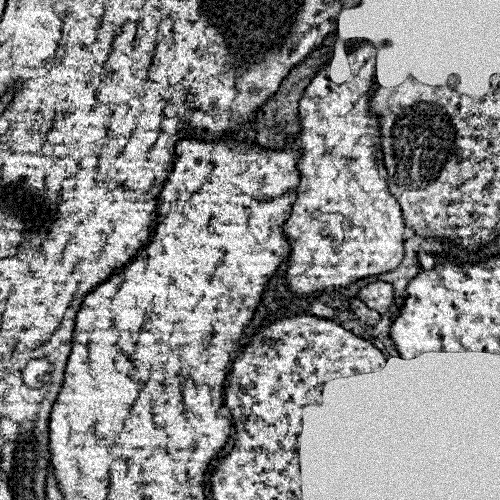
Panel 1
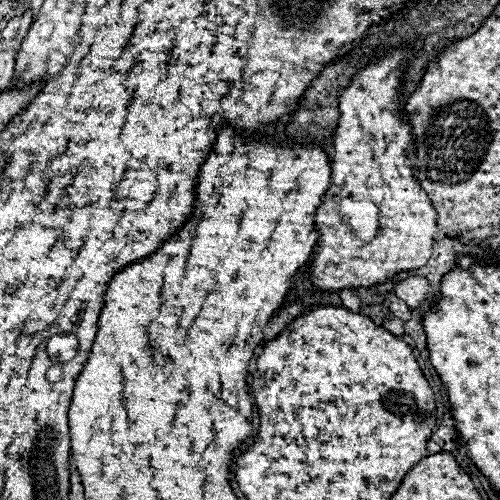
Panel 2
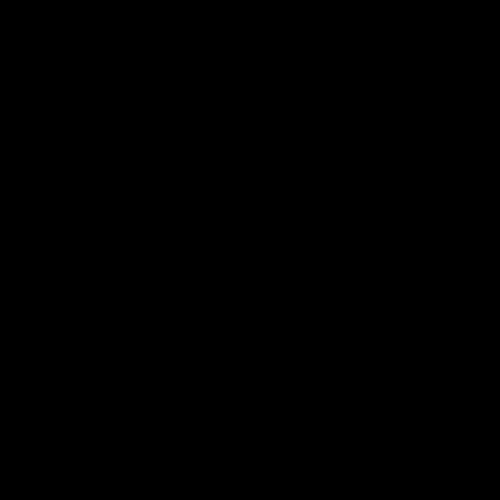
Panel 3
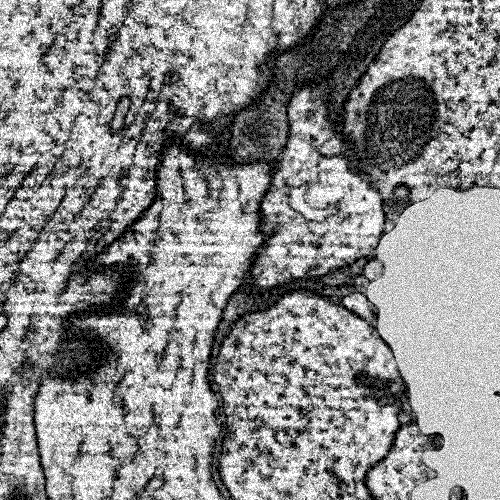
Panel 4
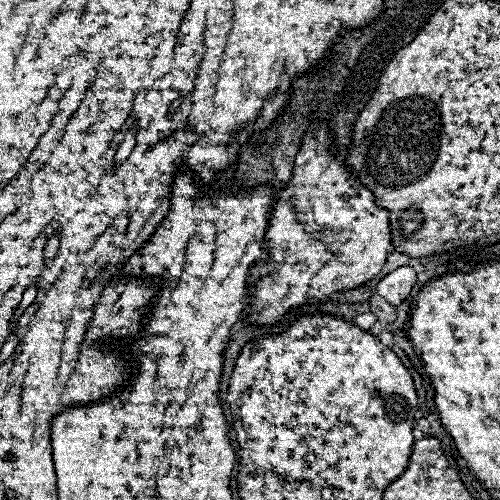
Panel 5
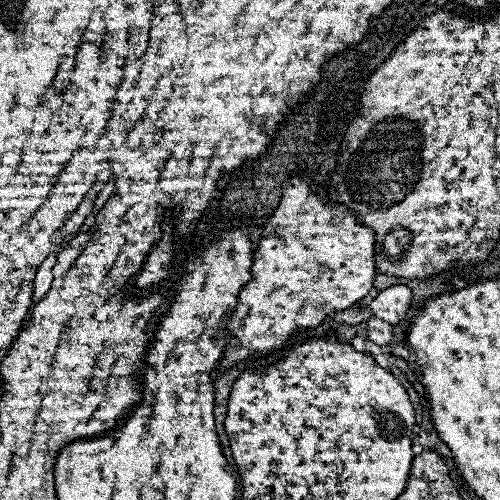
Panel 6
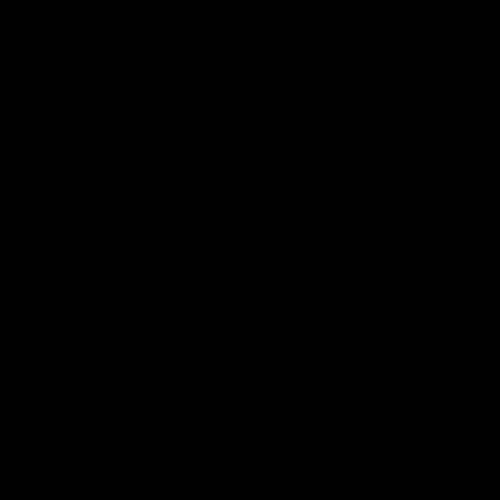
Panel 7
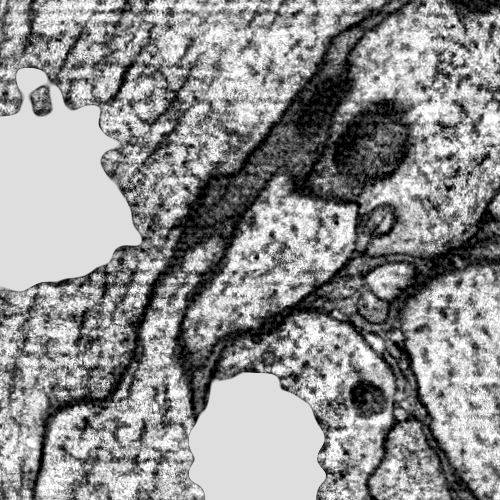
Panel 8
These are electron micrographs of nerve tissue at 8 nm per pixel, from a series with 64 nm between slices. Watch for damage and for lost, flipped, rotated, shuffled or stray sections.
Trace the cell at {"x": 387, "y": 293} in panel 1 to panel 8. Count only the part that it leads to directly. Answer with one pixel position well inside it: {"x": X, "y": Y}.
{"x": 389, "y": 281}

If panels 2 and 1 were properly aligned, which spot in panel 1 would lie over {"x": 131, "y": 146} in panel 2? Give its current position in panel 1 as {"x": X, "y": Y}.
{"x": 95, "y": 168}

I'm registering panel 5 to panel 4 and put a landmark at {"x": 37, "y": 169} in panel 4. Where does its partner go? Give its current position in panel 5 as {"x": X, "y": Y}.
{"x": 47, "y": 190}

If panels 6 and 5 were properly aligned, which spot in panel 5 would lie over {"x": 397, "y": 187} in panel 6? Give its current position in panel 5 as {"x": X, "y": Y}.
{"x": 410, "y": 170}

